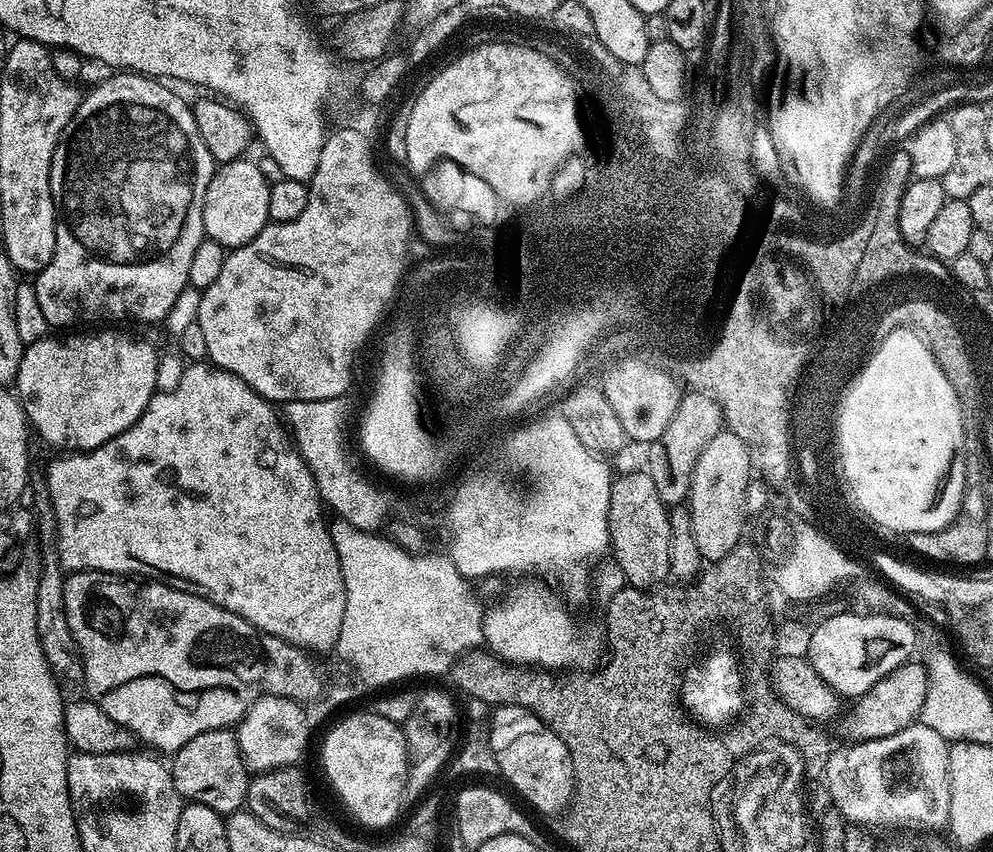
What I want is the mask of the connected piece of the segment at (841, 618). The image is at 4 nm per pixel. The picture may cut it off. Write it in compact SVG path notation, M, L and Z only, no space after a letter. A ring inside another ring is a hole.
M852 611L826 617L817 628L811 629L812 637L806 646L808 663L844 698L861 696L874 682L890 674L890 670L909 663L916 651L916 624L909 619Z

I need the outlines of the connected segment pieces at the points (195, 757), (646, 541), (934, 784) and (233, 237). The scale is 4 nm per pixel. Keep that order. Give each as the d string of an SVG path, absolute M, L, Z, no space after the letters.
M232 728L210 730L206 734L198 734L198 738L190 738L190 742L186 742L186 746L182 746L171 757L170 771L174 790L178 790L181 801L210 806L210 810L221 814L238 812L245 807L250 791L250 785L248 785L250 773L248 767L244 765L238 738Z
M647 470L628 472L625 476L617 475L610 490L610 510L608 511L608 543L610 553L616 559L615 567L624 575L627 587L656 590L664 579L669 579L670 572L670 536L669 505L662 502L658 489L654 487L654 478Z
M917 722L906 726L906 730L898 730L898 734L890 734L886 738L874 738L873 740L862 740L849 743L848 748L840 748L829 755L824 767L824 777L830 790L830 798L834 806L844 817L845 821L852 826L872 826L868 824L913 824L916 828L944 828L950 814L950 758L948 749L950 744L945 741L937 731L932 730L930 724Z
M241 158L219 165L212 173L210 186L206 186L206 198L202 206L204 234L226 250L241 248L270 223L269 177L264 177L263 170L248 159Z

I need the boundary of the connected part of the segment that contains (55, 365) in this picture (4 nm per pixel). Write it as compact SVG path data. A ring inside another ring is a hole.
M96 332L93 336L68 336L65 340L59 340L56 334L48 334L43 340L38 340L33 344L27 345L24 350L22 363L16 375L15 389L17 397L21 402L21 407L26 409L26 419L36 432L52 448L64 448L69 453L89 452L98 446L102 446L110 438L125 432L129 426L146 410L150 398L156 395L158 385L156 385L156 371L160 364L156 361L156 348L152 344L147 344L144 340L135 340L132 336L127 336L124 332Z

